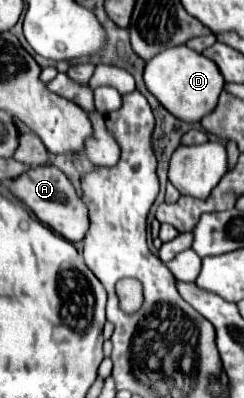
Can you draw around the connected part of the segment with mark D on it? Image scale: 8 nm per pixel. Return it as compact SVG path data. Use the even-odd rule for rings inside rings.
M180 45L180 47L168 47L162 53L154 55L150 61L146 61L144 83L148 91L174 117L180 117L180 121L186 121L186 123L194 123L194 121L200 121L206 113L210 113L216 107L218 95L222 93L222 87L224 87L224 77L220 77L220 71L208 57L204 57L202 53L196 53L186 45Z

